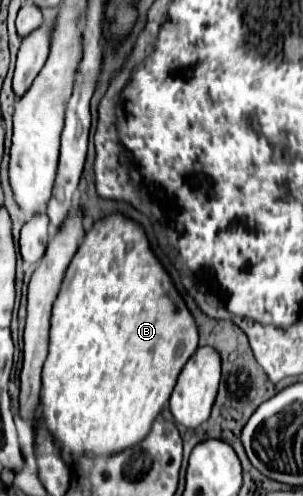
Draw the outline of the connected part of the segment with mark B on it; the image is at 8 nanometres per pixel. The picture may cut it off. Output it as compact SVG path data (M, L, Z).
M112 213L112 215L96 221L92 225L92 229L86 233L80 249L76 251L76 255L66 271L66 279L62 283L58 299L54 303L52 325L50 325L50 347L48 347L48 357L46 357L44 369L42 369L42 397L40 397L42 419L44 419L44 425L52 431L56 443L60 445L62 457L66 459L66 463L70 465L72 459L76 459L76 455L84 455L84 453L86 455L112 455L116 451L122 451L124 447L132 447L132 445L140 443L140 439L144 439L144 435L148 435L160 409L168 403L170 393L176 385L176 379L178 379L186 359L192 357L192 353L196 349L198 349L196 321L194 321L190 309L186 307L184 297L174 287L172 277L168 275L168 271L162 267L162 263L154 255L144 227L138 225L136 221L128 219L122 213Z

